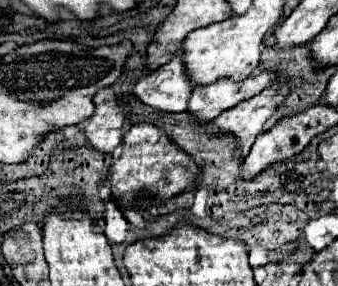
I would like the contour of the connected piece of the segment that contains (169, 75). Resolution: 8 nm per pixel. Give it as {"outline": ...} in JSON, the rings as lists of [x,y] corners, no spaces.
{"outline":[[[177,53],[173,61],[159,67],[145,79],[139,79],[131,91],[131,95],[137,97],[141,103],[165,113],[185,111],[191,93],[193,85],[183,67],[181,53]]]}

